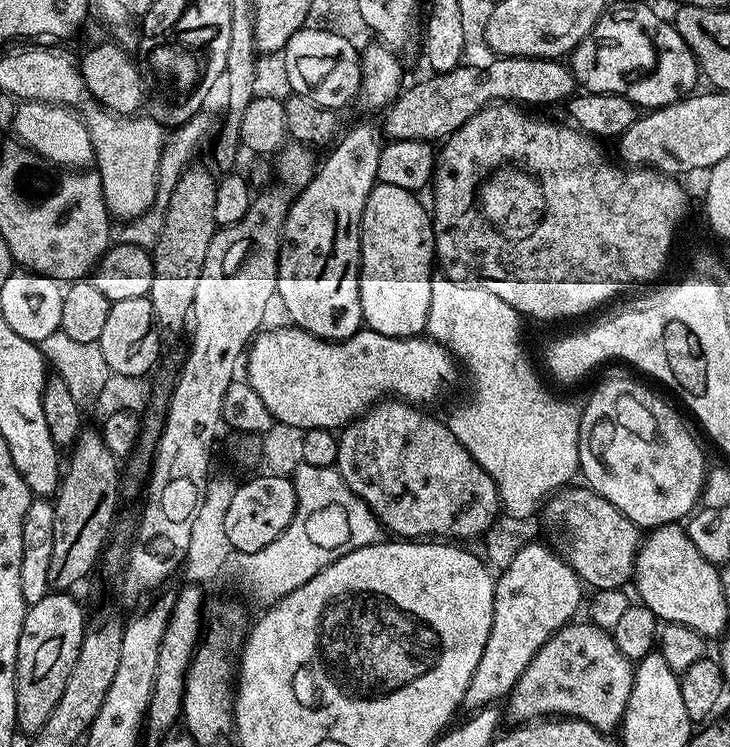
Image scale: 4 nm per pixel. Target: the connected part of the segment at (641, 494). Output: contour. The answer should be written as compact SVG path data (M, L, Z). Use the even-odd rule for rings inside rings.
M624 380L602 385L589 398L588 405L583 405L580 414L579 475L584 476L583 483L587 487L606 498L610 506L626 514L626 518L630 518L637 528L651 530L661 528L663 524L683 521L701 503L705 473L703 450L696 445L695 438L688 433L687 426L670 405L644 392L632 392L631 386Z

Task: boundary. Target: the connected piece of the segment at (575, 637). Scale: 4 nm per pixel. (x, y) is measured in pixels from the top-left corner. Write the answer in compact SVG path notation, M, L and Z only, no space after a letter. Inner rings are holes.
M573 622L565 628L559 628L544 643L542 650L534 654L530 666L526 666L507 701L508 712L516 722L535 722L541 718L575 718L585 720L587 724L601 730L621 727L636 678L633 661L628 660L622 650L618 650L609 629L600 628L593 622L580 623Z

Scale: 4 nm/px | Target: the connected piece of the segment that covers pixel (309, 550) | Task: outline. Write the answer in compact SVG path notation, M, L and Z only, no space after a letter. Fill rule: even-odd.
M303 463L294 473L294 481L297 508L288 528L263 551L239 557L240 580L245 590L252 592L253 598L263 606L271 606L294 589L301 588L338 558L377 543L375 532L382 528L366 502L348 489L335 467Z

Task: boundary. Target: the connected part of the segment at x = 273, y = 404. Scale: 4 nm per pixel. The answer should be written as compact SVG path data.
M295 326L287 327L288 328L276 328L273 332L267 332L267 330L261 331L259 335L253 339L246 352L246 364L248 360L247 383L251 384L252 388L258 392L258 398L262 398L266 410L270 410L273 421L279 422L281 425L288 425L303 430L340 430L345 426L351 425L357 418L363 417L365 413L367 413L364 411L366 411L375 400L380 400L383 396L397 396L397 398L400 399L397 401L407 402L412 406L428 406L424 404L430 403L431 400L443 390L444 383L446 383L455 372L458 372L457 365L454 363L453 357L450 355L448 349L445 348L444 345L437 344L428 338L397 340L371 330L361 330L350 340L333 342L330 340L320 340L317 336L312 336L310 333L304 332L301 328Z

